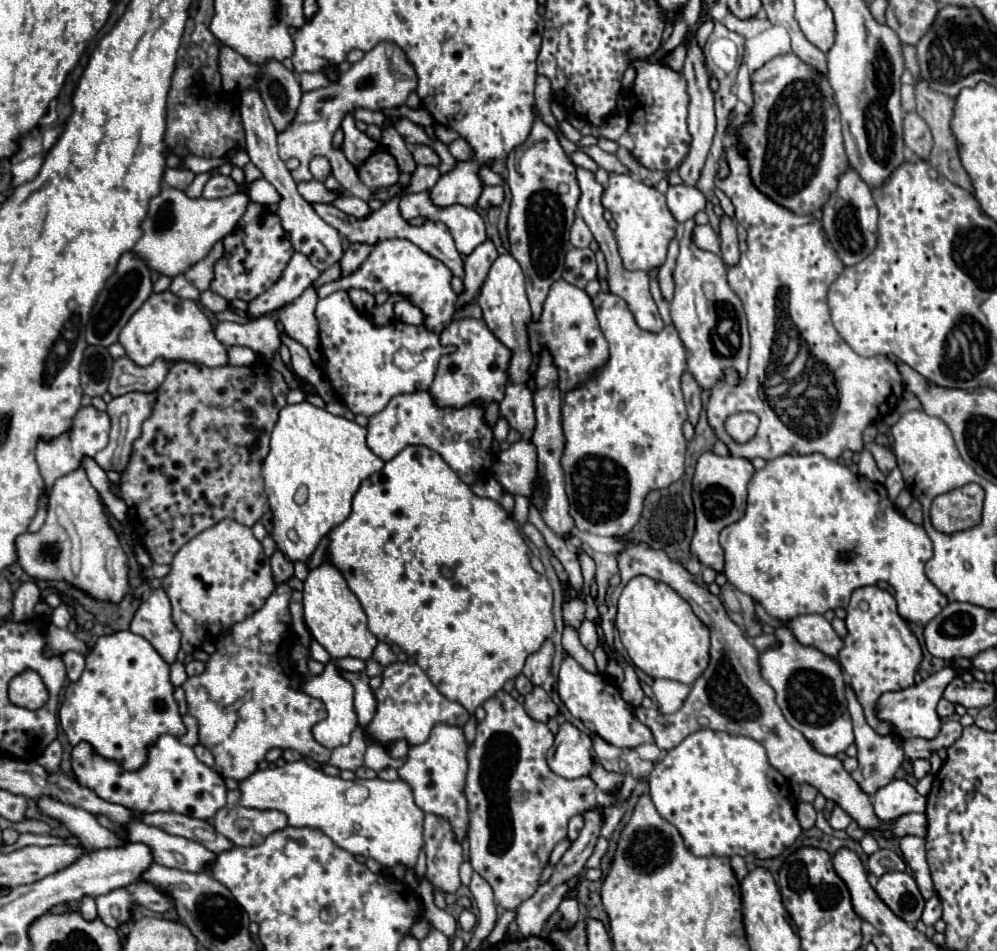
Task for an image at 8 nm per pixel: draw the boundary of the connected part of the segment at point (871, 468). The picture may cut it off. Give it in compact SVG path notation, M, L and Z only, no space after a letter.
M861 451L859 453L859 473L865 475L867 479L871 479L871 481L885 483L885 475L877 469L877 465L873 461L873 455L869 451Z

